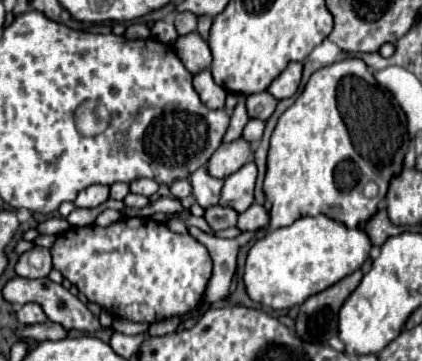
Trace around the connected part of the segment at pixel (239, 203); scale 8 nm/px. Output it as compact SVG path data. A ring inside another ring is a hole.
M247 162L237 172L229 174L225 178L225 184L221 188L219 206L233 208L237 214L245 212L253 204L253 190L257 180L257 166L255 162Z

